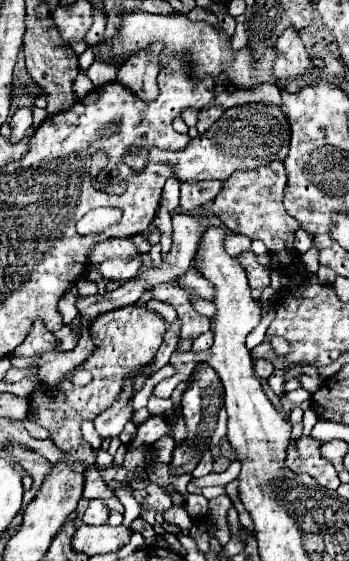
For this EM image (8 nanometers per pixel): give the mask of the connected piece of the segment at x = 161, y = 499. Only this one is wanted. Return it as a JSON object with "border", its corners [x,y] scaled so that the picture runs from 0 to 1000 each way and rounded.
{"border":[[[430,859],[418,866],[418,877],[424,877],[424,884],[401,895],[407,909],[441,909],[447,916],[458,916],[493,902],[493,888],[464,870],[453,870],[441,859]]]}

